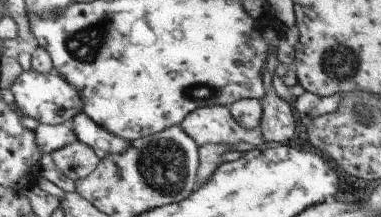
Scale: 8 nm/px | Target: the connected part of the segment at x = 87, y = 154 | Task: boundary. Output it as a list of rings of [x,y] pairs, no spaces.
[[[74,142],[51,153],[58,169],[74,182],[87,178],[101,162],[101,157],[84,142]]]

